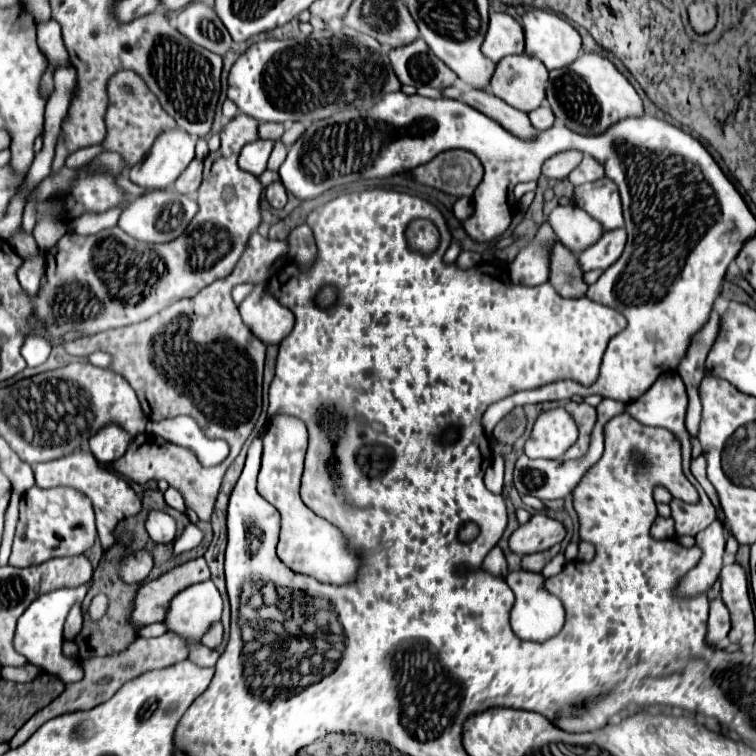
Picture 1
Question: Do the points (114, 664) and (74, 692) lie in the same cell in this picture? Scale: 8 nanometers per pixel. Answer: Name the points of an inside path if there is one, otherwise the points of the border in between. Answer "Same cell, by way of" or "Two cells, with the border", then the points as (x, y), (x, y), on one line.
Same cell, by way of (93, 676)

